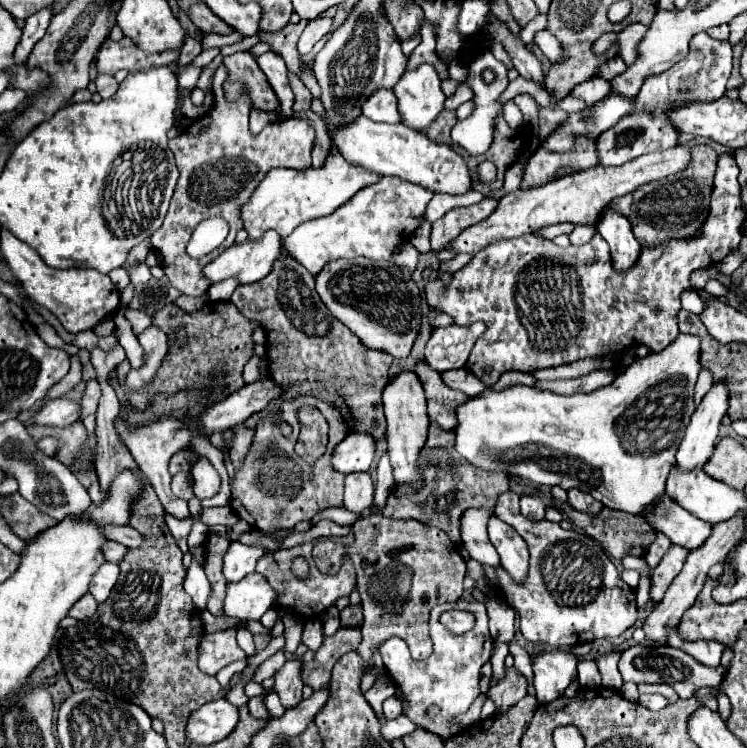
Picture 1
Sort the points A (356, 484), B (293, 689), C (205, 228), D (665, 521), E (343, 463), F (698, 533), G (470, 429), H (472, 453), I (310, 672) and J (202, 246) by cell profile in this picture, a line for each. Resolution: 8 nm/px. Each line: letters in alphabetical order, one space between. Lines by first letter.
A
B
C J
D F
E
G H
I

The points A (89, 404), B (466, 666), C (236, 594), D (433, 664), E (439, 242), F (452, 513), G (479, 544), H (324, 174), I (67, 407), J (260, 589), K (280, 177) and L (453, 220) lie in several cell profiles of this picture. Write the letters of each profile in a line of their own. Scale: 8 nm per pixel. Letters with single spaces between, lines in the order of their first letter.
A
B D
C J
E L
F
G
H K
I

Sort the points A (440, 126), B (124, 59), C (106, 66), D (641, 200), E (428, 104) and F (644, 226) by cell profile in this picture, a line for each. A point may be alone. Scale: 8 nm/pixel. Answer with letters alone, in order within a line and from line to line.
A
B C
D F
E

